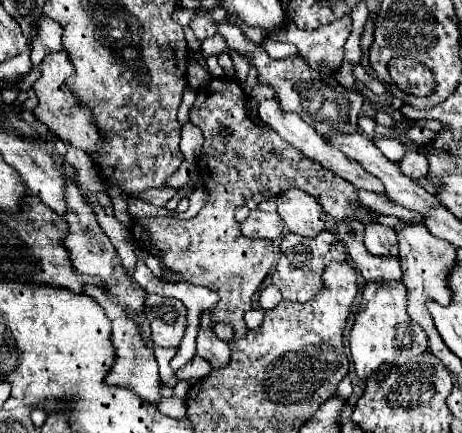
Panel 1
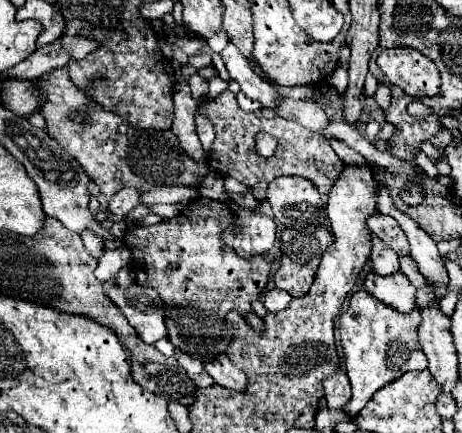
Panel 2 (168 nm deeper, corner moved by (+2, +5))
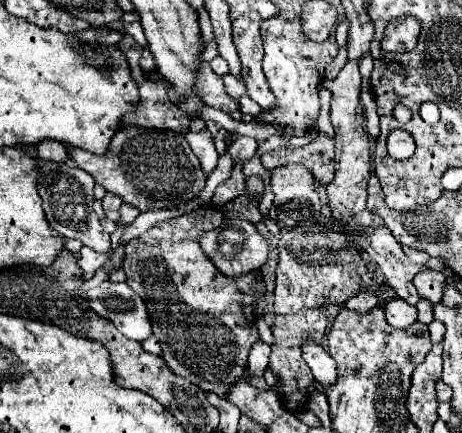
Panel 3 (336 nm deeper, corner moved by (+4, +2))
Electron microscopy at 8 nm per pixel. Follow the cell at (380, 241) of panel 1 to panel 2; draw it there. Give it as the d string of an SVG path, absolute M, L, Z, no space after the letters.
M371 234L371 264L377 274L391 274L399 270L399 260L395 250L385 246L385 242L375 234Z

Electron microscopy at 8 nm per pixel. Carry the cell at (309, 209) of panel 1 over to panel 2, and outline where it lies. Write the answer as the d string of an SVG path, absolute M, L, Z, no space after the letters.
M279 176L267 188L267 200L273 206L273 214L279 226L299 228L299 226L319 226L325 222L325 202L311 182L297 176Z

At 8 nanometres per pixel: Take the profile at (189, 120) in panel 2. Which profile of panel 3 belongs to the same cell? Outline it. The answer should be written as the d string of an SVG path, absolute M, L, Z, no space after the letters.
M189 131L185 137L187 137L193 153L201 161L201 167L203 167L205 177L209 177L209 173L217 167L217 159L219 159L219 155L215 151L215 145L213 145L211 133L209 131L199 131L199 133Z

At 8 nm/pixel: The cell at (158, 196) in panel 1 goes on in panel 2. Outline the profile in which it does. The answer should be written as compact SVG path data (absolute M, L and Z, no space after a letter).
M123 188L119 190L119 194L115 194L115 198L109 200L109 210L119 218L127 218L127 214L139 204L141 204L141 192L137 192L135 188Z

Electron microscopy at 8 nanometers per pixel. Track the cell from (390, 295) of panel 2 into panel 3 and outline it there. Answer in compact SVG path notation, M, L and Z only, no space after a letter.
M393 299L383 307L387 315L387 323L395 329L407 329L417 321L417 309L405 303L403 299Z

